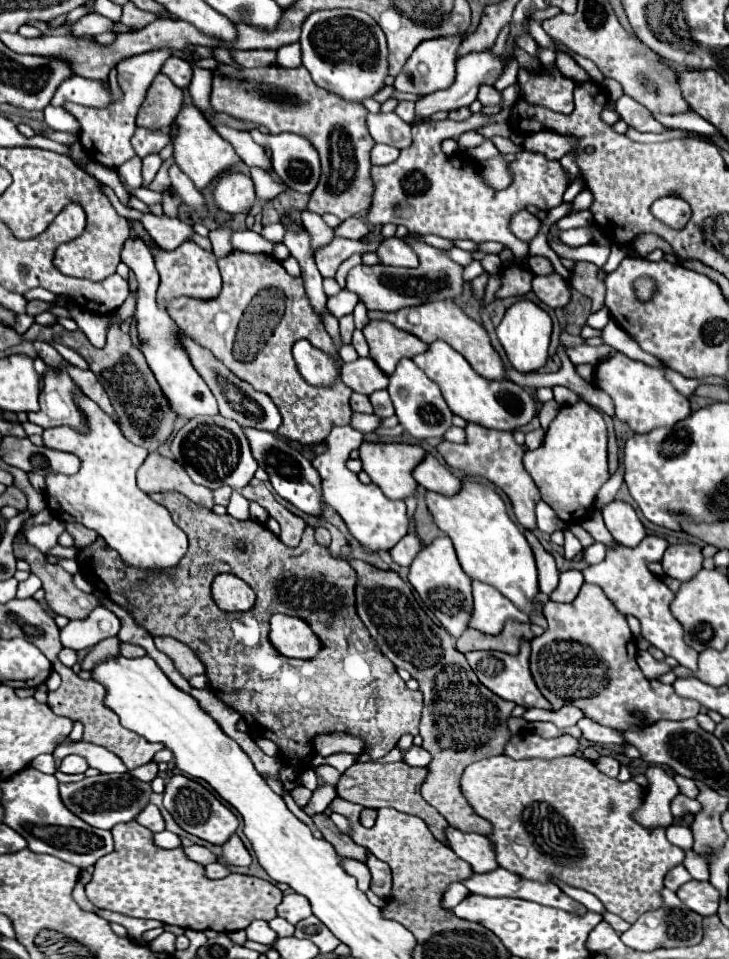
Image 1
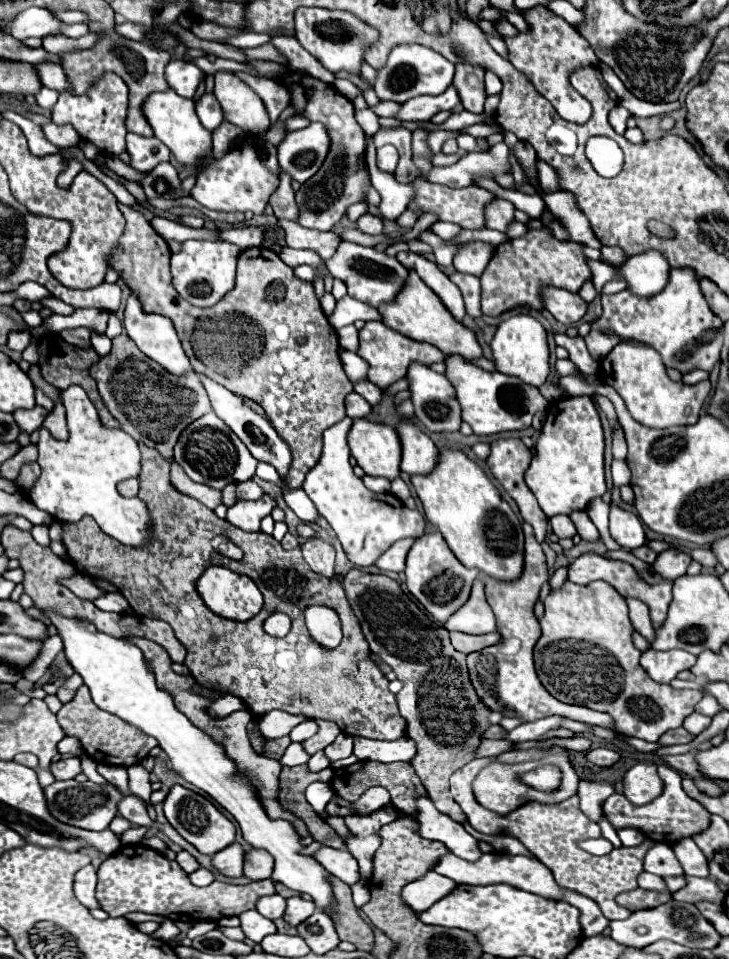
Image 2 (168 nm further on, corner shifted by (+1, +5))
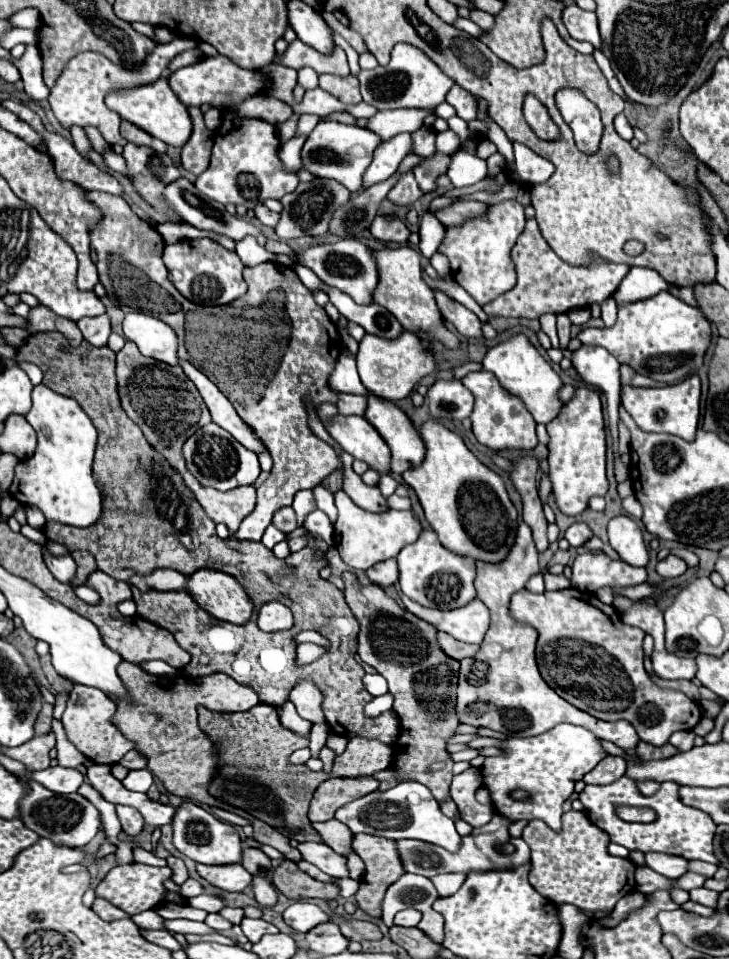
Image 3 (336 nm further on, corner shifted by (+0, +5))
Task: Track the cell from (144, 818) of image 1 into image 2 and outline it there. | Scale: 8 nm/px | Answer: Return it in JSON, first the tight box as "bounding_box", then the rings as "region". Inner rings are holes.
{"bounding_box":[118,797,152,827],"region":[[[124,797],[120,803],[118,803],[118,813],[128,819],[130,823],[134,825],[146,825],[146,827],[152,827],[152,819],[148,817],[148,809],[144,805],[144,801],[140,797]]]}

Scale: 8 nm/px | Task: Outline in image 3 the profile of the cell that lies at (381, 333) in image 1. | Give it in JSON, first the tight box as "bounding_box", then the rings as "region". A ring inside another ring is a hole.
{"bounding_box":[357,331,439,401],"region":[[[403,331],[397,339],[381,339],[379,335],[365,335],[359,341],[357,351],[357,369],[363,385],[377,397],[399,401],[409,395],[409,391],[415,387],[415,383],[439,369],[439,359],[433,349],[427,349],[421,339],[415,333]]]}

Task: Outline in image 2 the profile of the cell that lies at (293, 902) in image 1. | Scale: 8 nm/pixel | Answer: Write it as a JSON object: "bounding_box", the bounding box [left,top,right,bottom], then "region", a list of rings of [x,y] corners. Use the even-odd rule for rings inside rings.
{"bounding_box":[284,897,316,927],"region":[[[290,897],[288,907],[284,911],[284,921],[296,927],[304,919],[308,919],[314,911],[316,911],[316,905],[312,901],[304,901],[302,897]]]}

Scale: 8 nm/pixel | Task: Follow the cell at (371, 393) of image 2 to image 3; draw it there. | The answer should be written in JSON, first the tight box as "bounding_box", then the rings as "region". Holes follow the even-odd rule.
{"bounding_box":[329,355,369,397],"region":[[[345,355],[339,357],[335,371],[329,379],[329,385],[341,393],[353,393],[353,395],[363,395],[363,397],[369,395],[369,391],[365,389],[365,385],[361,383],[357,375],[357,365],[353,357],[345,357]]]}

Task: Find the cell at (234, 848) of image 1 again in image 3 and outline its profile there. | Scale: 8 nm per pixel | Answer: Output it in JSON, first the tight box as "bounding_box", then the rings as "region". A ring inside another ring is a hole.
{"bounding_box":[197,863,251,891],"region":[[[229,863],[225,867],[213,867],[213,865],[197,865],[197,871],[203,879],[207,879],[211,885],[223,889],[223,891],[243,891],[251,885],[251,875],[241,863]]]}

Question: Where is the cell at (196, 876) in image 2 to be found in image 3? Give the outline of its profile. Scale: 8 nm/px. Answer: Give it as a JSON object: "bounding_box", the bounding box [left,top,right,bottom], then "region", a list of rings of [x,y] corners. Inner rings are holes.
{"bounding_box":[181,879,205,899],"region":[[[187,879],[187,881],[181,885],[181,895],[183,895],[185,899],[195,897],[195,895],[199,895],[199,893],[205,893],[205,887],[203,887],[197,879]]]}

